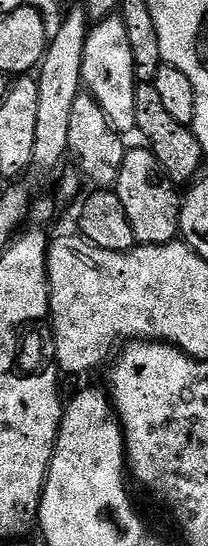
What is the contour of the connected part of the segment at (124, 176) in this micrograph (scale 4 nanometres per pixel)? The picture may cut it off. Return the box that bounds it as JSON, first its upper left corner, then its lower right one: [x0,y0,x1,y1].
[115,146,182,244]

